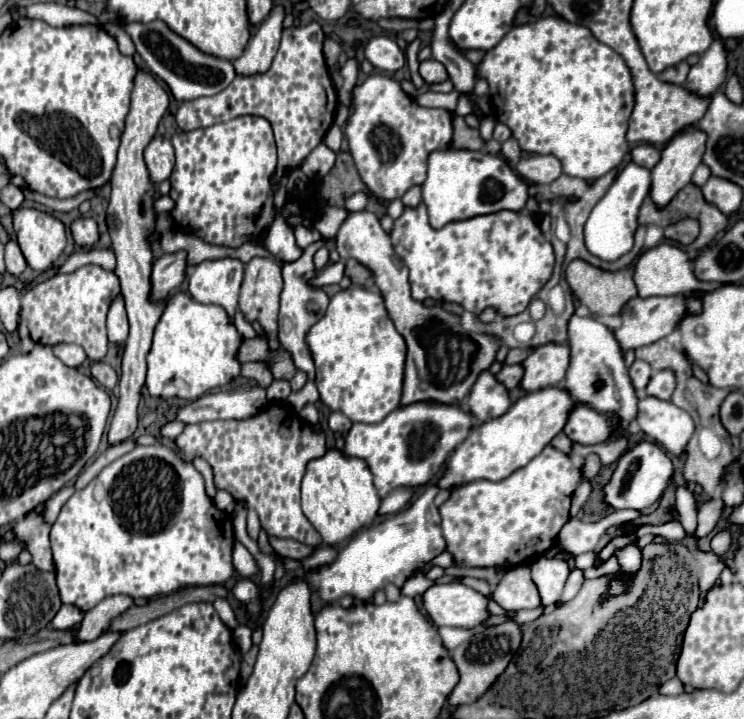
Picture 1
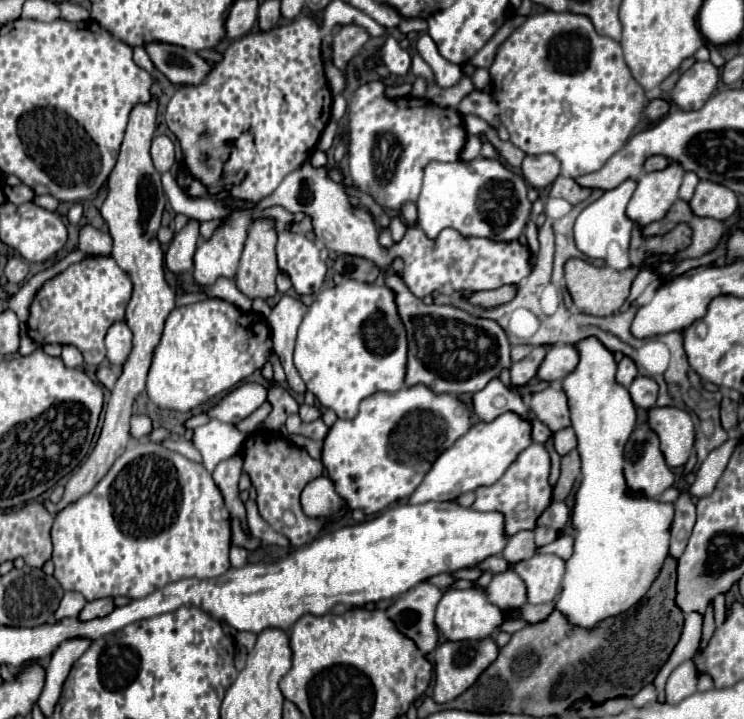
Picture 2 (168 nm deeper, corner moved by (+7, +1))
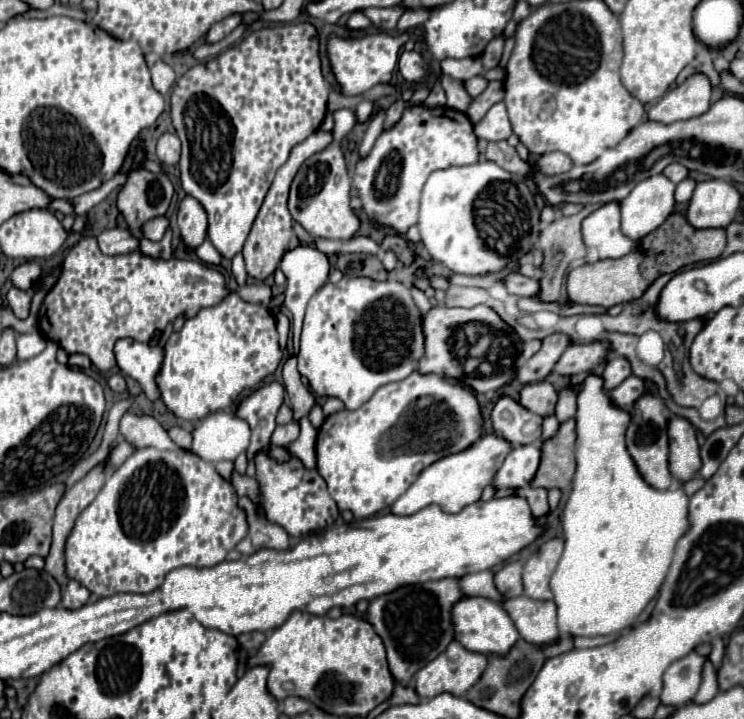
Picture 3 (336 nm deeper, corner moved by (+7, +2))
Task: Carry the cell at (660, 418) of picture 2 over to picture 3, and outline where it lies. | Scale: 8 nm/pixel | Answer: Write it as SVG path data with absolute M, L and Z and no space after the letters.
M685 418L669 422L669 468L679 482L689 482L701 468L695 428Z

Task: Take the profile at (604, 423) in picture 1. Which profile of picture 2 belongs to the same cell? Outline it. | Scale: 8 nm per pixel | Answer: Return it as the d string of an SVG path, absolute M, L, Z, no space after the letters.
M547 387L539 393L535 393L529 401L529 407L533 415L545 423L553 433L571 427L569 409L567 409L567 397L557 387Z

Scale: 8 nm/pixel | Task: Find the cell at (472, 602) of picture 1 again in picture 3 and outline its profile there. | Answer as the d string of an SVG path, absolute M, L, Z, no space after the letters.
M463 598L453 608L453 624L455 624L455 640L461 642L471 652L481 654L495 654L505 656L519 640L519 632L499 602L485 600L485 598Z

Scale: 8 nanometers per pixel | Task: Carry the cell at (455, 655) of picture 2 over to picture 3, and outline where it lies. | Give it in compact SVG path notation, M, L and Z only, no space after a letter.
M453 640L443 654L415 674L415 690L421 700L433 698L433 694L441 694L441 690L465 696L479 680L485 666L487 658L483 654L473 654Z

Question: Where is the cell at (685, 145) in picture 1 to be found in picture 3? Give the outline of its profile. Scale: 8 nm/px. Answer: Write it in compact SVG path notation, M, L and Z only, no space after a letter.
M663 174L639 182L627 198L619 202L621 232L631 240L641 240L659 228L675 206L675 184Z

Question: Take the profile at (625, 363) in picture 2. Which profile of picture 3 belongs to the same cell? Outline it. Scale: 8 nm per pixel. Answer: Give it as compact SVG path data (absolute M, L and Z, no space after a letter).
M613 356L613 358L607 362L607 366L605 366L603 374L601 374L601 378L603 378L603 390L605 390L605 392L611 392L611 390L617 388L627 376L631 376L631 366L629 366L629 362L627 362L625 358Z

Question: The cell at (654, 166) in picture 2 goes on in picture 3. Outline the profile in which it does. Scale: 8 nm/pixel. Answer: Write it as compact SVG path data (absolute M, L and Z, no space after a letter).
M669 164L663 174L665 174L671 182L675 182L675 184L679 184L679 182L685 180L685 178L689 178L689 170L687 170L685 166L681 166L681 164Z

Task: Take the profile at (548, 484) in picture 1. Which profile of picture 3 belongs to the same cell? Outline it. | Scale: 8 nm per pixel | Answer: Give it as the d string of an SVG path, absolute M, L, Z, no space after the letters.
M535 444L515 446L507 454L503 466L499 468L499 472L495 476L495 488L497 488L495 496L513 494L515 488L527 486L533 480L533 474L537 472L539 460L541 460L539 446L535 446Z

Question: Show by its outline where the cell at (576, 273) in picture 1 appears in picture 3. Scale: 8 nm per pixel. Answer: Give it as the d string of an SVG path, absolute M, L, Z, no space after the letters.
M671 214L655 232L645 236L631 254L617 260L599 260L595 264L585 264L573 268L567 278L567 294L575 304L593 304L611 308L615 304L633 302L643 296L643 292L663 274L677 272L683 266L715 260L725 250L725 230L695 230L689 226L683 214Z

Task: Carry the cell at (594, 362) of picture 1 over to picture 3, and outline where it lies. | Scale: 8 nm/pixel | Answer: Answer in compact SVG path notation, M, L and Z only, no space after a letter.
M589 376L583 382L583 390L579 392L579 398L577 398L577 416L575 418L577 418L577 454L575 454L577 456L577 472L575 472L575 478L573 478L571 496L569 496L567 506L563 510L563 536L561 537L564 542L563 556L561 556L557 568L551 576L551 590L553 590L553 596L555 596L555 604L557 604L557 626L559 626L563 636L607 636L607 634L617 634L617 632L633 626L637 616L657 596L659 586L661 586L661 582L663 582L663 578L669 570L675 544L689 530L689 518L687 518L689 498L683 492L683 488L655 490L641 478L633 458L629 456L629 452L625 448L625 430L631 422L629 412L613 406L609 396L603 392L603 380L599 376Z

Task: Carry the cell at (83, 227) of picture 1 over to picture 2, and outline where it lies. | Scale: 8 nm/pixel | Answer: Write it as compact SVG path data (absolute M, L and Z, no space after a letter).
M83 225L79 231L79 249L89 255L109 255L111 237L91 225Z

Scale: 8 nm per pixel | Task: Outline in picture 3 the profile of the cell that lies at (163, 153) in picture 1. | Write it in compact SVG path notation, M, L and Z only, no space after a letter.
M165 132L159 142L157 142L157 158L161 164L173 166L179 162L179 154L181 154L181 140L177 138L177 134Z

